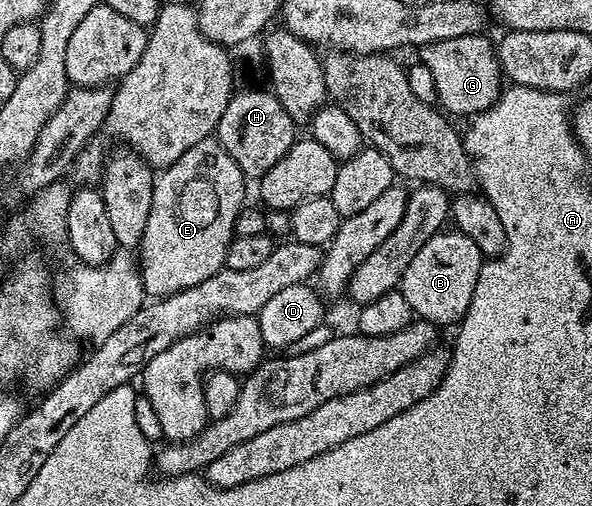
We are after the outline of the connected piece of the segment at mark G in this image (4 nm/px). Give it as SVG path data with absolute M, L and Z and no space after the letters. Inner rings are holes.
M485 34L452 37L452 41L436 41L421 48L420 61L428 65L432 77L436 77L436 93L443 112L451 116L473 117L499 102L504 90L504 76L498 68L495 44L486 38Z

